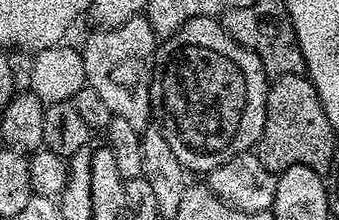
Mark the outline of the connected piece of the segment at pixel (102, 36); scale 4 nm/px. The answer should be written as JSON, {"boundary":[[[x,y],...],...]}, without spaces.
{"boundary":[[[140,16],[125,20],[125,24],[92,31],[87,43],[81,46],[87,85],[101,96],[112,116],[125,120],[138,132],[146,130],[153,118],[150,80],[157,49],[157,36],[149,20]]]}

